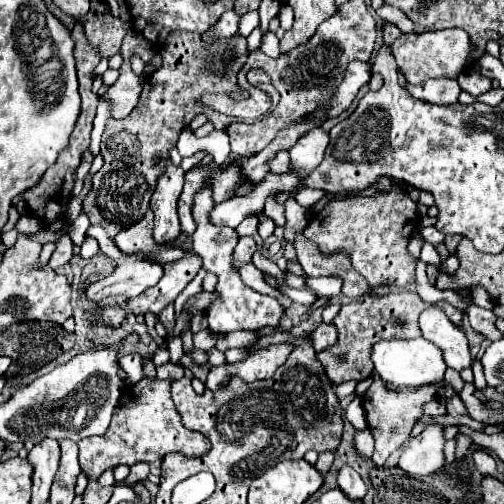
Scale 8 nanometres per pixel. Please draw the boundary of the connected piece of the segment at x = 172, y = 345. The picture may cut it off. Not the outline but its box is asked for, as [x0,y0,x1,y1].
[168,337,184,365]

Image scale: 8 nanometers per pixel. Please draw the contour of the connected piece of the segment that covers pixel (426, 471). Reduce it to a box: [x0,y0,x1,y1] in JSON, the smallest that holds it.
[396,425,444,477]

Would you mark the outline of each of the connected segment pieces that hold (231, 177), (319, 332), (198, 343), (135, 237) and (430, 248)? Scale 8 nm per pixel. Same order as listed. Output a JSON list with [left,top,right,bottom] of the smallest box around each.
[[178,159,254,235],[310,325,338,351],[194,331,218,351],[114,211,186,253],[420,243,445,272]]

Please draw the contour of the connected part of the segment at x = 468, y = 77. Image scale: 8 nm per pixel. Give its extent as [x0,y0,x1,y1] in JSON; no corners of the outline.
[458,69,492,97]

